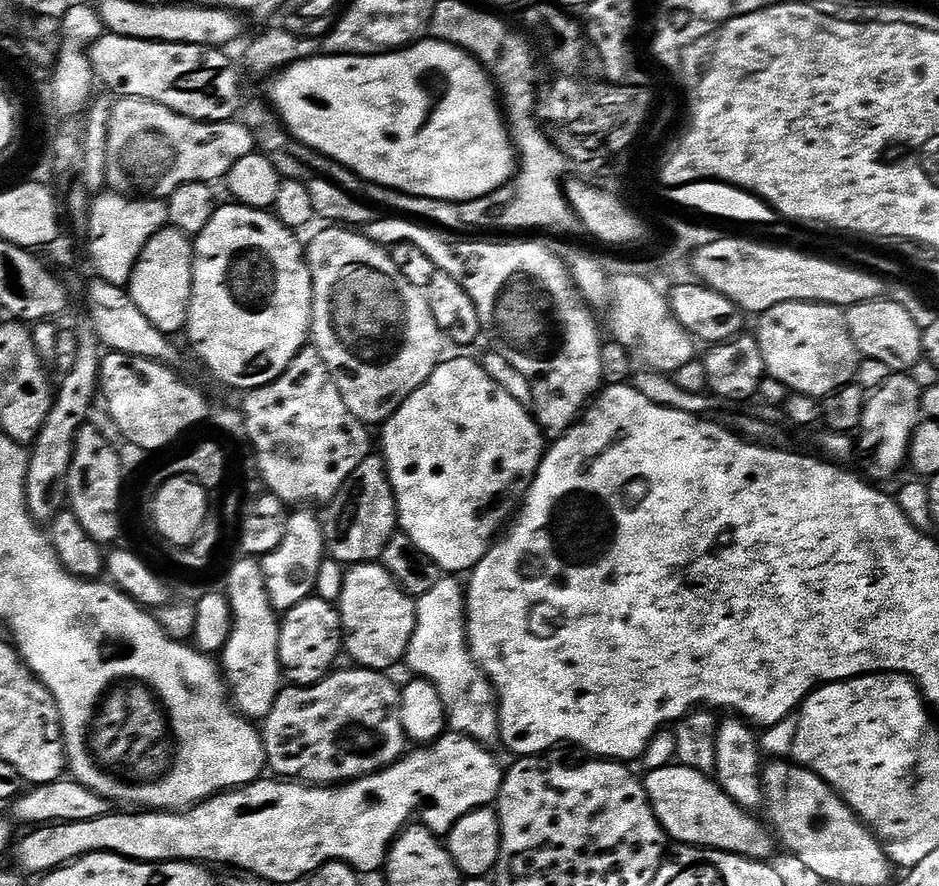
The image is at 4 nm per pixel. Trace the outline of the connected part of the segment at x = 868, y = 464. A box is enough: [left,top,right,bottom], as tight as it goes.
[858,372,922,481]

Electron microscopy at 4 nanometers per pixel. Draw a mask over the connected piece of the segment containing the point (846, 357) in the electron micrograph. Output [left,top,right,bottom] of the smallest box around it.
[754,302,862,398]

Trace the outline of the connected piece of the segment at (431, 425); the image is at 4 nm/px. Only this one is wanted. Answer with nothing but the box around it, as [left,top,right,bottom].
[382,359,546,573]

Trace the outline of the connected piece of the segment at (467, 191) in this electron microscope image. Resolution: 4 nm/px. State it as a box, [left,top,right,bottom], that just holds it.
[266,39,518,202]

